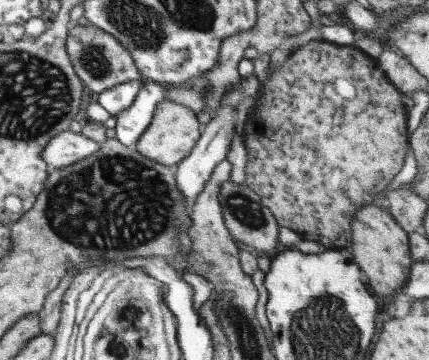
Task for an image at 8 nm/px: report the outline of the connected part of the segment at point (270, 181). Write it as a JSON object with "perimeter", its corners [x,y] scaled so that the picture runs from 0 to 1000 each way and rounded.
{"perimeter":[[[753,111],[723,114],[711,128],[692,131],[674,147],[655,183],[622,183],[620,228],[604,239],[594,267],[604,294],[592,294],[585,317],[566,347],[562,372],[569,411],[573,417],[573,450],[569,461],[571,497],[566,511],[583,522],[618,569],[632,597],[641,603],[650,628],[664,628],[683,639],[702,669],[725,669],[753,678],[760,694],[814,692],[816,672],[816,622],[818,606],[828,600],[828,581],[860,567],[860,561],[881,558],[881,539],[911,506],[911,497],[944,444],[944,428],[953,417],[956,397],[949,383],[949,317],[946,297],[935,281],[930,253],[902,219],[902,208],[883,189],[874,161],[855,156],[832,131],[821,125],[790,125],[783,119],[762,119]]]}

